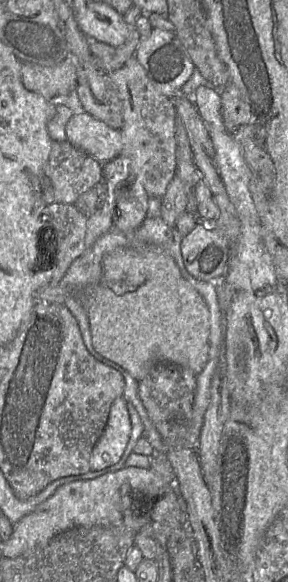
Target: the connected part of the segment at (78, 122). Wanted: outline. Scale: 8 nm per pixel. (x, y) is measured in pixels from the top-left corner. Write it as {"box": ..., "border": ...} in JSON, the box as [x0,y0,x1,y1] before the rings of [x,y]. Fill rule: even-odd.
{"box":[66,114,121,163],"border":[[[73,114],[66,124],[67,140],[100,163],[112,160],[121,151],[120,129],[114,129],[91,114]]]}

